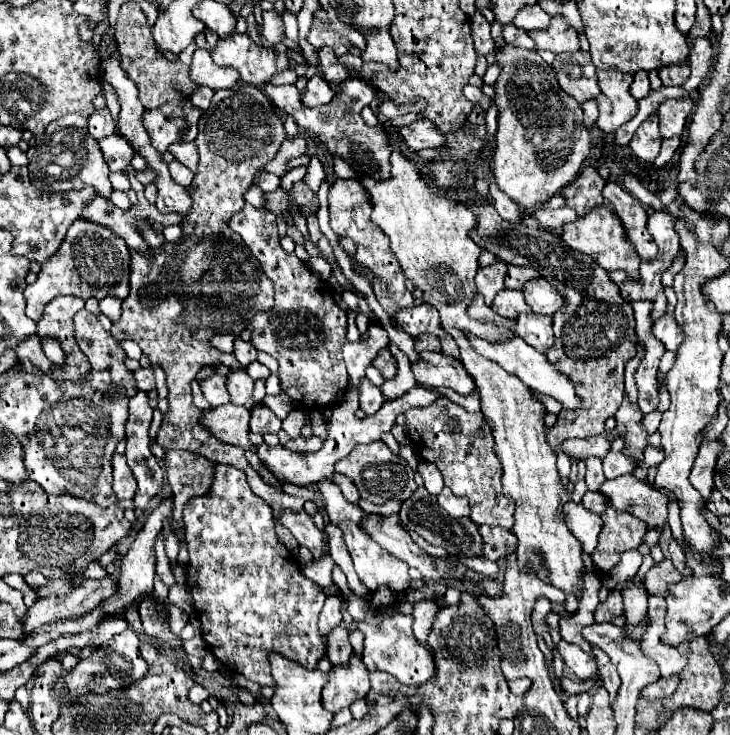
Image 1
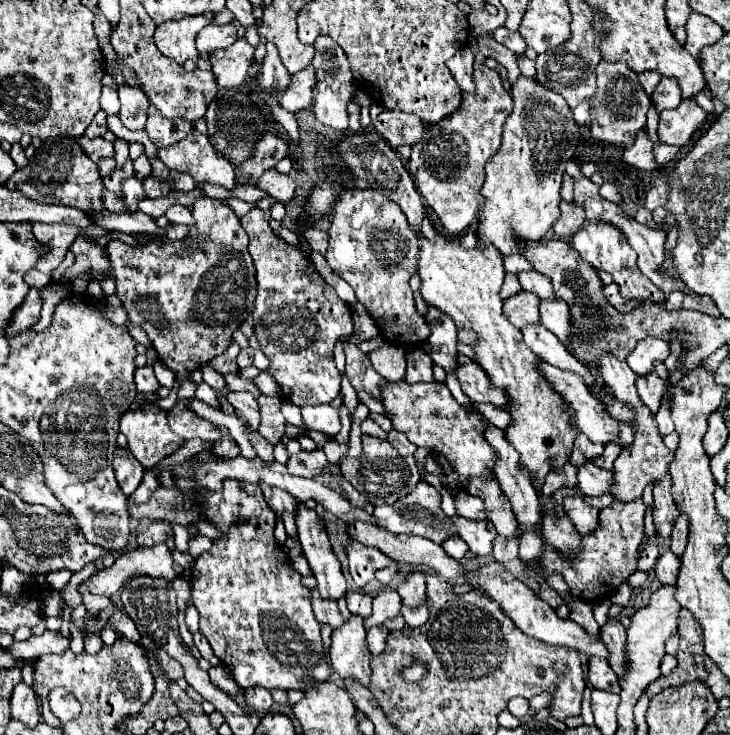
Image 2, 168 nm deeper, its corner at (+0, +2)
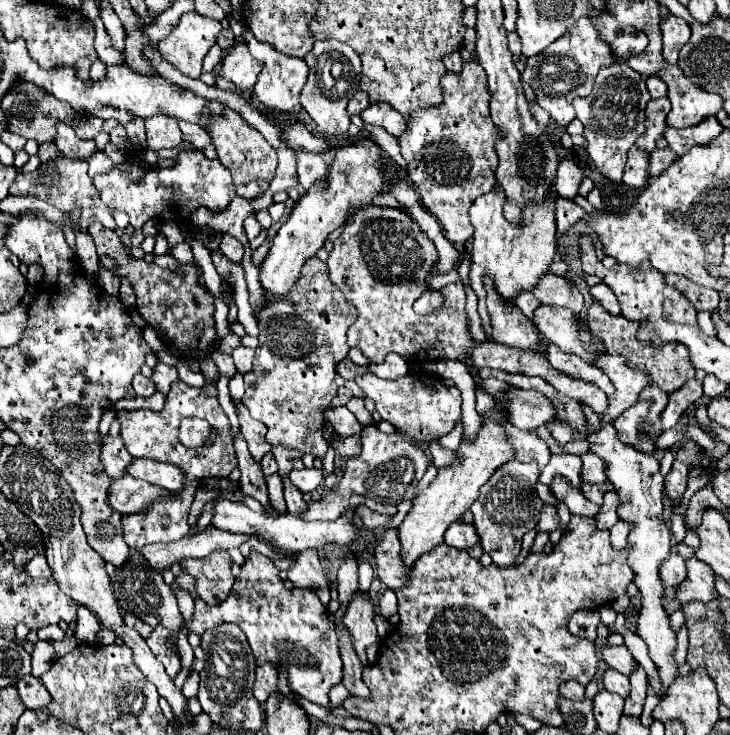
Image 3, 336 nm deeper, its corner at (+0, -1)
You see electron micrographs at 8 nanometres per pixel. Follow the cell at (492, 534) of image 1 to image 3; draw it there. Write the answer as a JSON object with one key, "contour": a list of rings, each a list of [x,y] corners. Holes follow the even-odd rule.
{"contour":[[[455,522],[449,526],[445,532],[445,544],[457,550],[469,550],[479,542],[479,536],[471,524],[465,522]]]}

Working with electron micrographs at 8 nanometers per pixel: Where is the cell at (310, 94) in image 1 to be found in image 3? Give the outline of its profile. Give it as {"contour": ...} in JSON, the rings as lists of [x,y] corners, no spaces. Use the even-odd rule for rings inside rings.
{"contour":[[[245,30],[245,36],[247,36],[247,46],[249,46],[249,52],[261,60],[265,64],[265,68],[261,70],[261,76],[257,78],[257,84],[253,86],[253,92],[255,96],[265,104],[265,108],[273,110],[273,112],[279,112],[279,114],[291,114],[295,110],[295,106],[299,104],[299,92],[301,88],[305,86],[305,78],[307,78],[307,64],[301,60],[301,58],[291,58],[287,54],[281,54],[277,52],[273,46],[265,44],[265,42],[259,42],[257,38],[253,38],[251,32]]]}

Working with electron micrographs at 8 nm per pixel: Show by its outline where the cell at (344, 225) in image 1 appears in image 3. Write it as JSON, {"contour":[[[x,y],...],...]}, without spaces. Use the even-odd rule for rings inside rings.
{"contour":[[[371,204],[351,214],[341,236],[335,240],[333,252],[327,258],[331,280],[359,312],[359,318],[353,326],[355,330],[351,330],[347,336],[349,346],[359,348],[373,364],[383,362],[387,354],[395,352],[401,358],[415,362],[469,358],[477,368],[497,368],[503,372],[521,370],[523,374],[545,378],[565,396],[589,404],[599,414],[607,410],[607,396],[595,384],[573,380],[571,376],[561,374],[545,358],[535,356],[533,352],[513,352],[513,348],[505,348],[497,342],[475,344],[467,330],[465,288],[461,282],[457,286],[441,288],[443,306],[433,310],[433,314],[415,314],[413,304],[423,292],[429,290],[427,276],[433,274],[435,264],[437,250],[433,248],[433,242],[403,210]]]}

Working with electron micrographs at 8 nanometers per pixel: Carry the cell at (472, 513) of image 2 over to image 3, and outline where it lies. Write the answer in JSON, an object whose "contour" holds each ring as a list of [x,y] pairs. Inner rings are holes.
{"contour":[[[509,460],[501,468],[495,470],[493,478],[481,486],[477,500],[471,504],[471,512],[475,516],[475,530],[479,534],[483,550],[493,558],[497,566],[511,566],[511,560],[521,552],[521,538],[525,532],[537,526],[543,500],[537,496],[539,484],[539,466],[537,462],[519,462]]]}

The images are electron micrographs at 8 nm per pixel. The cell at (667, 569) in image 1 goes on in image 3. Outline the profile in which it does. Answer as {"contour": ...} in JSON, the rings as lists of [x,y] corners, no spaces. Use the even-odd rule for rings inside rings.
{"contour":[[[675,544],[671,548],[669,558],[661,566],[661,580],[667,588],[679,586],[685,580],[685,576],[687,576],[687,566],[685,564],[693,554],[695,554],[695,550],[687,544]]]}

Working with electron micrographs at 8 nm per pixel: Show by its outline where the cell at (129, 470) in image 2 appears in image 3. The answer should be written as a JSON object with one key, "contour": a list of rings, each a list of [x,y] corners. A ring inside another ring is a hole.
{"contour":[[[105,436],[101,442],[101,462],[105,464],[105,472],[113,478],[119,478],[125,474],[127,466],[131,464],[131,458],[123,440],[119,436]]]}

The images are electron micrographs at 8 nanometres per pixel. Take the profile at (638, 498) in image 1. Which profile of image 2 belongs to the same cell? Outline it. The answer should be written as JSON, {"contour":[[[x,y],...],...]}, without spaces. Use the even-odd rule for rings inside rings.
{"contour":[[[593,463],[579,467],[579,489],[583,495],[613,495],[613,471],[601,469]]]}

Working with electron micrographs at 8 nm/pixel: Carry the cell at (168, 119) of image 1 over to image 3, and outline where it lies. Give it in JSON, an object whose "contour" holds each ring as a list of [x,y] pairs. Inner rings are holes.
{"contour":[[[151,116],[145,120],[147,128],[147,146],[151,150],[161,150],[161,148],[175,148],[183,138],[177,122],[167,116]]]}

